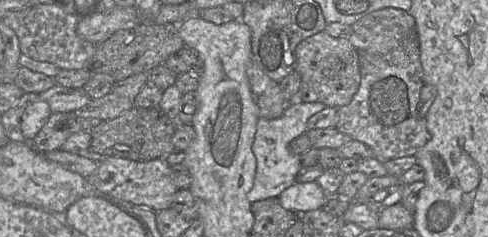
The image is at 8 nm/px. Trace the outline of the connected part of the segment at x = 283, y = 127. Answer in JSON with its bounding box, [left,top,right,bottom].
[247,100,325,203]

